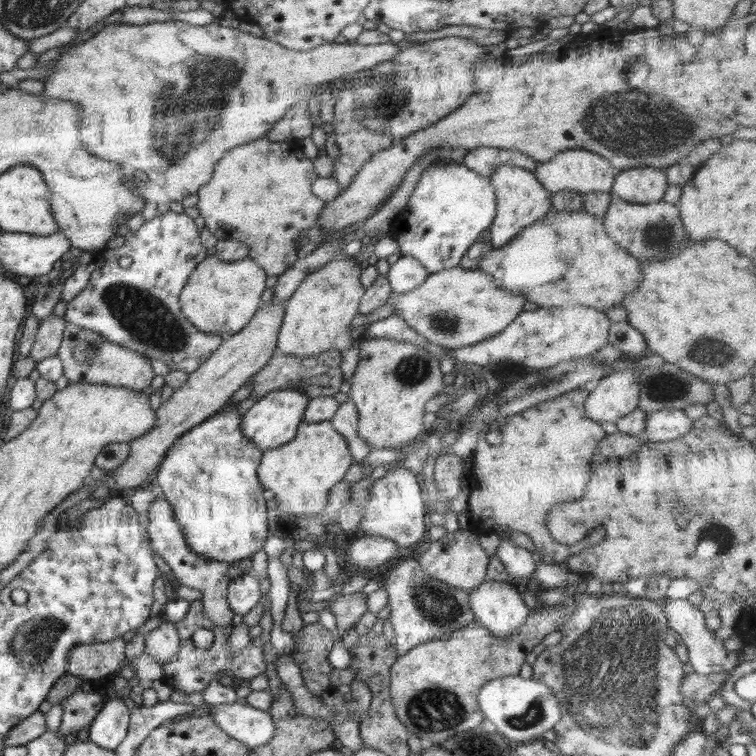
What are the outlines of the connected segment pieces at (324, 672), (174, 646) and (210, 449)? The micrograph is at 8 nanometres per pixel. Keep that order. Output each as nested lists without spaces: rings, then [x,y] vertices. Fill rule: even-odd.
[[[320,623],[304,625],[295,635],[293,635],[293,650],[290,652],[293,661],[300,667],[301,677],[305,687],[314,695],[323,698],[323,693],[334,691],[335,688],[330,683],[330,672],[332,666],[328,662],[329,652],[335,643],[334,632],[330,632]]]
[[[163,621],[160,626],[148,633],[143,652],[163,665],[178,652],[180,645],[180,637],[175,623]]]
[[[236,405],[231,408],[223,407],[215,416],[210,416],[199,426],[187,430],[170,446],[153,479],[171,504],[190,550],[206,560],[230,564],[252,558],[270,535],[267,506],[263,497],[265,488],[257,475],[263,451],[243,435],[240,425],[242,420]]]

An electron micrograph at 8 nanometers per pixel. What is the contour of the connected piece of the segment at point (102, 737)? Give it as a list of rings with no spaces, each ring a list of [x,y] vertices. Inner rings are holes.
[[[122,697],[110,699],[90,724],[89,740],[106,750],[116,750],[129,729],[131,711]]]

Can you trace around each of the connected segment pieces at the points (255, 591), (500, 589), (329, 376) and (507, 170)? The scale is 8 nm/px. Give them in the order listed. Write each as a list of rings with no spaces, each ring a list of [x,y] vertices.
[[[250,573],[232,579],[227,588],[227,601],[237,618],[251,619],[263,602],[258,577]]]
[[[482,581],[476,588],[469,591],[469,605],[477,618],[477,622],[486,627],[492,635],[506,638],[525,623],[533,613],[522,600],[522,594],[516,591],[515,584],[505,581]]]
[[[337,349],[326,350],[316,356],[292,356],[275,353],[267,362],[267,365],[260,369],[254,377],[254,388],[250,396],[262,398],[265,394],[278,389],[298,389],[310,399],[320,396],[339,397],[339,388],[343,382],[341,371],[342,353]]]
[[[509,164],[498,165],[489,179],[494,186],[497,198],[496,216],[489,226],[494,249],[503,247],[507,242],[518,236],[522,229],[532,225],[533,222],[540,220],[553,210],[551,205],[553,193],[546,190],[529,169]]]

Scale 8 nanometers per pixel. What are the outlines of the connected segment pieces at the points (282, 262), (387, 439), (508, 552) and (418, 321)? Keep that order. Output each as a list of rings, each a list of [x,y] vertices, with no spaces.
[[[265,136],[250,144],[228,150],[216,164],[212,178],[198,190],[200,216],[205,218],[205,228],[218,240],[241,240],[248,245],[249,257],[257,262],[267,276],[278,276],[286,272],[297,259],[301,240],[300,232],[315,226],[318,214],[326,202],[314,196],[311,184],[318,178],[312,160],[304,155],[296,144],[288,141],[271,141]]]
[[[374,338],[360,344],[360,362],[350,380],[350,392],[345,396],[354,402],[359,415],[358,436],[373,449],[399,449],[414,444],[425,427],[423,422],[425,405],[437,392],[446,390],[442,381],[443,375],[439,361],[430,356],[430,352],[410,342],[392,340],[392,338]]]
[[[509,538],[502,539],[497,549],[494,557],[502,562],[506,572],[512,578],[530,576],[537,567],[532,554],[526,548],[513,543]]]
[[[459,266],[430,273],[426,282],[416,290],[390,293],[386,305],[394,307],[394,315],[435,346],[460,349],[502,333],[522,314],[526,297],[518,291],[498,287],[494,276],[479,269],[464,270]]]

